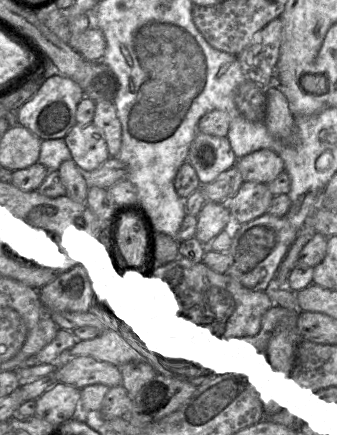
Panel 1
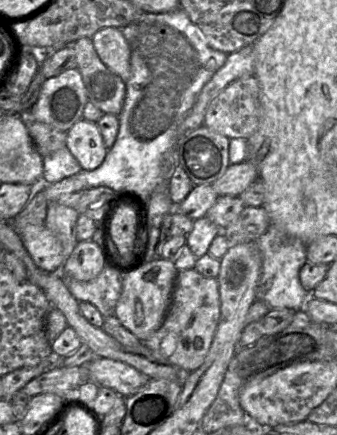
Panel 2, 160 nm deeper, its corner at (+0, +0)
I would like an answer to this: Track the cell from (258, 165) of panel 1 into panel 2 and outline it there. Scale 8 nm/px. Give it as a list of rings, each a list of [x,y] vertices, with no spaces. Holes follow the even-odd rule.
[[[249,160],[230,164],[224,174],[212,183],[218,196],[239,196],[258,179],[256,167]]]

